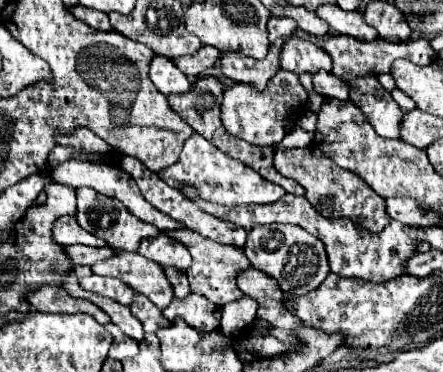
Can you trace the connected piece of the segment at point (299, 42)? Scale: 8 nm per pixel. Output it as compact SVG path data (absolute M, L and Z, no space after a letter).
M292 35L292 39L288 39L284 43L282 57L280 57L280 67L288 69L288 71L294 71L296 75L300 75L304 71L316 73L318 69L330 71L332 69L332 59L328 59L328 53L320 45Z

